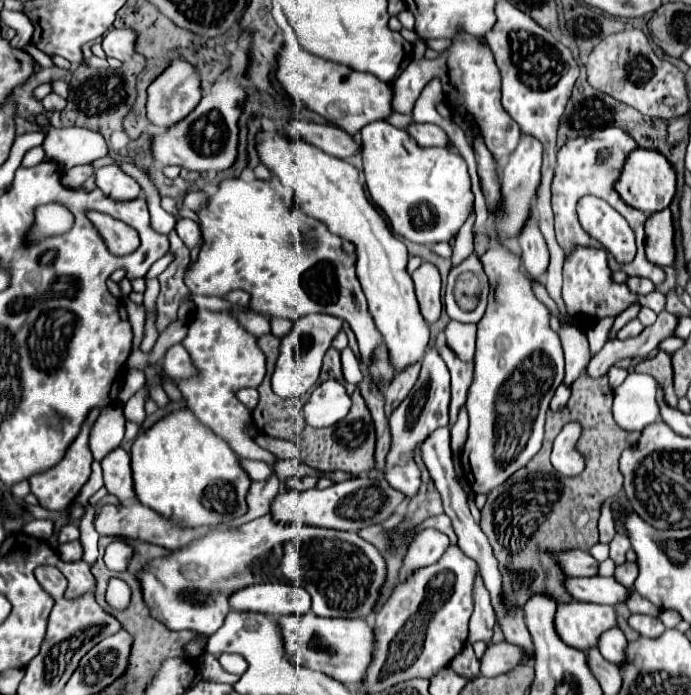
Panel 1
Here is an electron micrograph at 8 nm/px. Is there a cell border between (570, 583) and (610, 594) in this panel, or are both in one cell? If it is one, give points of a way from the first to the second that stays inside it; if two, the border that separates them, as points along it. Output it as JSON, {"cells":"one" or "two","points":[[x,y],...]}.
{"cells":"one","points":[[585,595]]}

